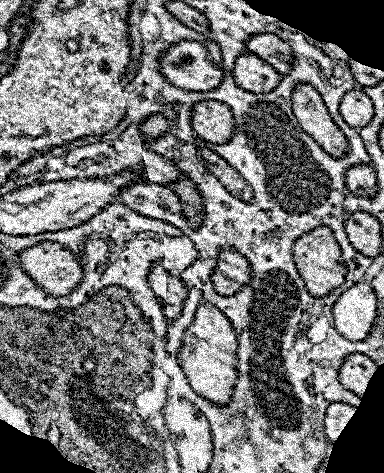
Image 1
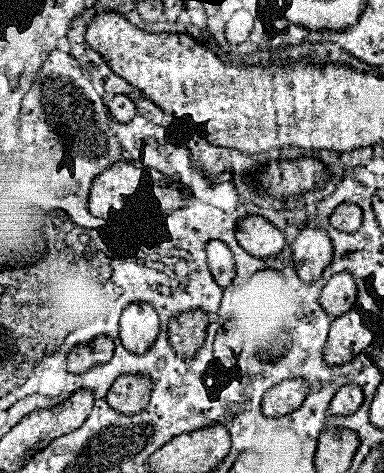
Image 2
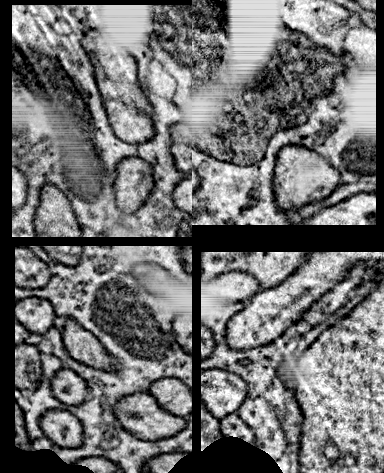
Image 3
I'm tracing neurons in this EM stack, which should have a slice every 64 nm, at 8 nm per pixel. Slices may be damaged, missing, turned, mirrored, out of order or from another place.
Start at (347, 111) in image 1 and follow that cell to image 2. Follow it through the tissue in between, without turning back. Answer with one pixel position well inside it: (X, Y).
(351, 396)

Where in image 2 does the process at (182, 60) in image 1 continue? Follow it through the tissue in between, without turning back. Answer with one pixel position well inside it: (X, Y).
(313, 249)

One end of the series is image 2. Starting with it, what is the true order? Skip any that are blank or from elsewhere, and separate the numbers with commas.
2, 3, 1

